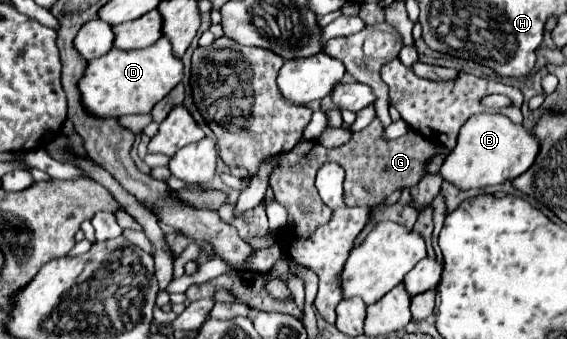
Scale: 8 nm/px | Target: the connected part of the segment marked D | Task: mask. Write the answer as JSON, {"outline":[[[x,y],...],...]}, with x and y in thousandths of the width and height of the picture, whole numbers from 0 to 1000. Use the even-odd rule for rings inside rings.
{"outline":[[[282,112],[250,147],[208,147],[198,142],[190,159],[155,183],[145,230],[138,236],[145,319],[166,348],[215,348],[226,336],[265,336],[275,301],[282,301],[317,236],[321,183],[303,159],[300,124]]]}

